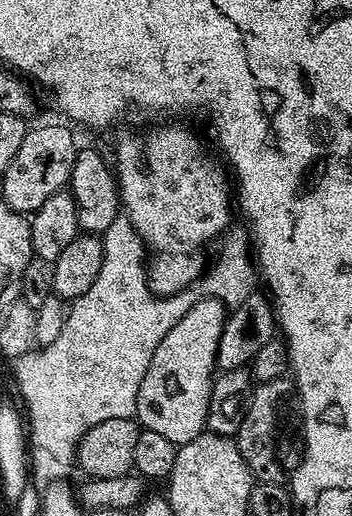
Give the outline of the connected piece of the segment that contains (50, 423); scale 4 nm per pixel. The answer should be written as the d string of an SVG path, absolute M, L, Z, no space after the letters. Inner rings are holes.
M119 216L114 219L114 223L110 223L110 227L102 235L104 242L104 258L102 259L102 271L98 271L98 279L94 279L94 287L90 287L90 291L86 291L86 295L76 298L71 302L70 308L67 310L65 326L62 327L62 333L58 335L58 339L54 343L43 346L39 351L33 351L17 357L20 363L20 371L17 373L23 386L18 390L19 396L24 396L24 405L28 408L26 411L26 425L30 430L30 441L35 447L43 450L49 450L51 454L63 459L72 459L76 456L76 446L86 435L86 431L90 431L90 427L98 427L98 423L106 423L106 419L126 419L127 417L135 418L136 404L138 403L138 387L142 387L142 379L146 375L146 371L150 367L150 359L154 359L154 351L158 347L158 343L162 343L162 339L172 327L174 323L178 323L178 319L182 319L182 315L186 315L186 311L190 311L192 304L201 297L216 297L229 310L238 308L242 303L246 303L246 299L250 299L252 293L258 289L258 270L254 260L253 250L250 248L250 241L247 236L244 237L236 230L236 227L229 228L223 237L219 238L218 246L220 250L216 253L216 265L209 264L205 268L201 278L196 282L194 288L184 289L180 293L175 293L169 297L162 297L153 293L152 288L148 286L148 274L146 272L146 246L144 240L138 235L138 231L130 223L130 219L126 216Z

